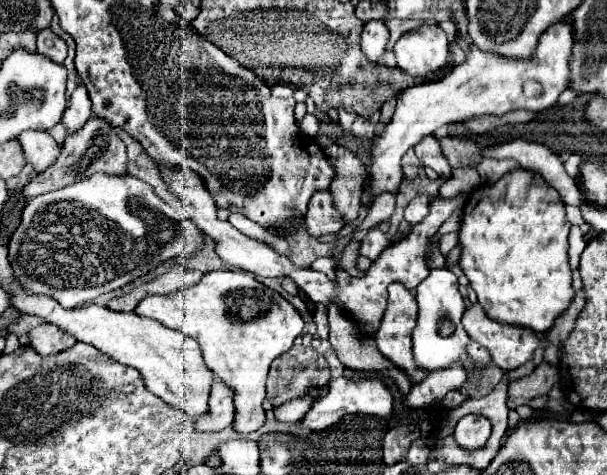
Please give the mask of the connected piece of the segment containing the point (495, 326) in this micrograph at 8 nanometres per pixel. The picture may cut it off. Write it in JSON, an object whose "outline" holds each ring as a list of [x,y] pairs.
{"outline":[[[480,304],[470,306],[470,308],[464,312],[462,324],[464,324],[468,336],[470,336],[472,340],[476,340],[482,348],[486,348],[486,350],[490,352],[490,356],[492,356],[492,362],[494,362],[500,370],[504,370],[504,372],[512,372],[512,370],[520,368],[524,362],[532,360],[532,354],[534,354],[534,350],[536,350],[536,346],[538,346],[538,338],[536,338],[536,334],[534,334],[532,330],[520,328],[520,326],[514,328],[514,326],[510,326],[510,324],[494,322],[494,320],[490,320],[490,318],[484,314],[484,310],[482,310]]]}

